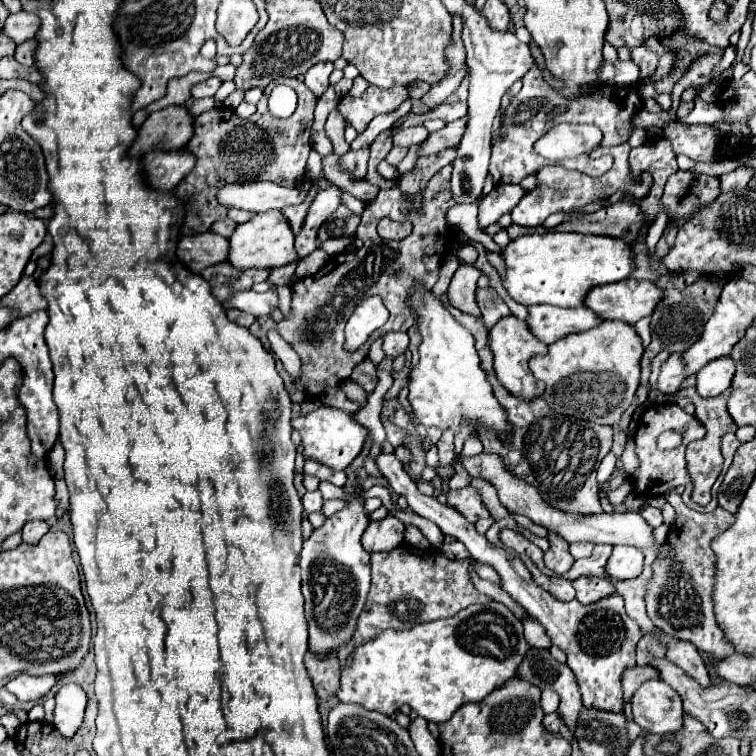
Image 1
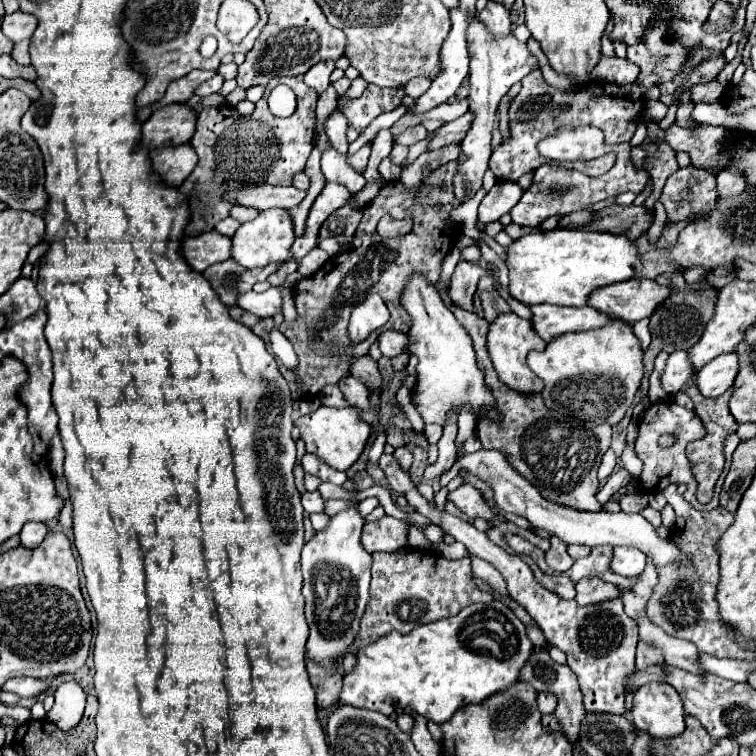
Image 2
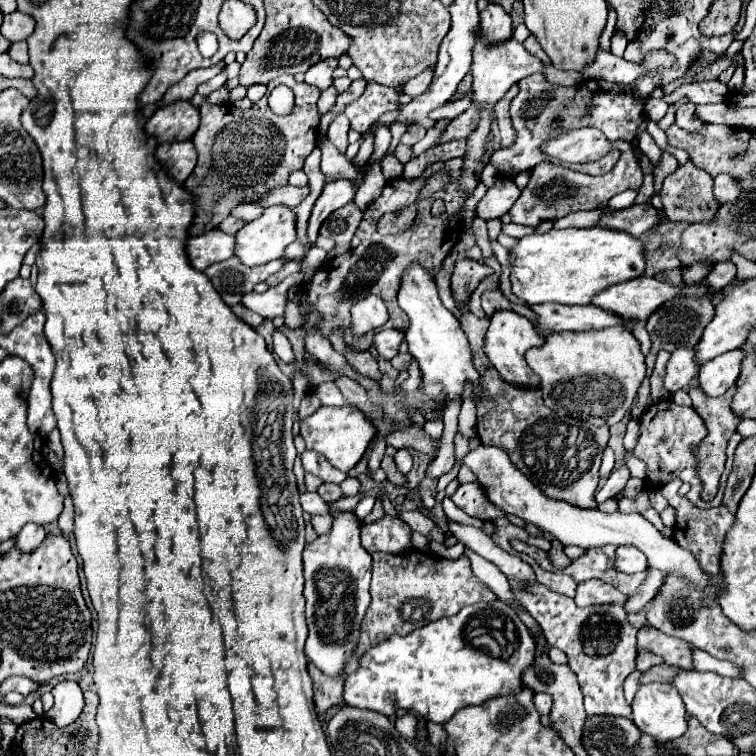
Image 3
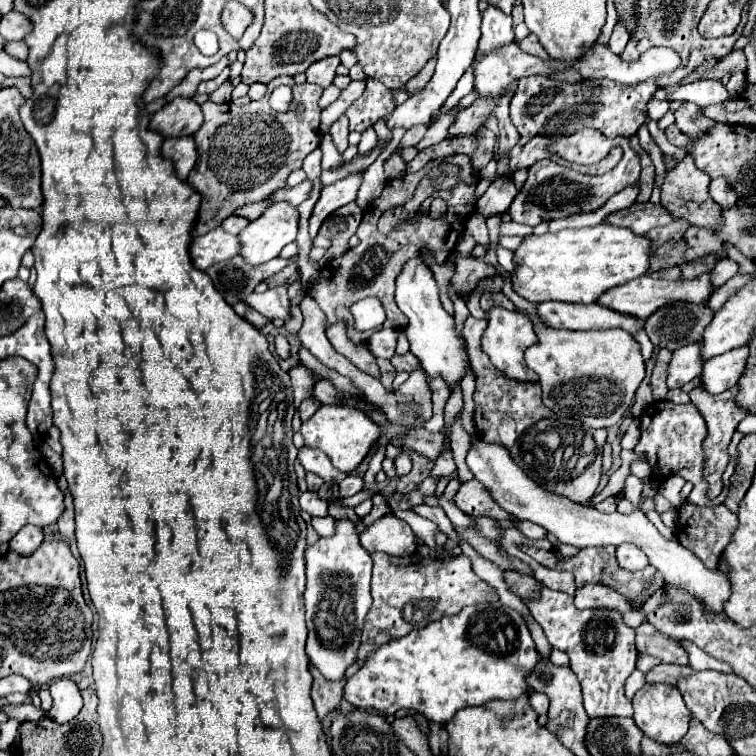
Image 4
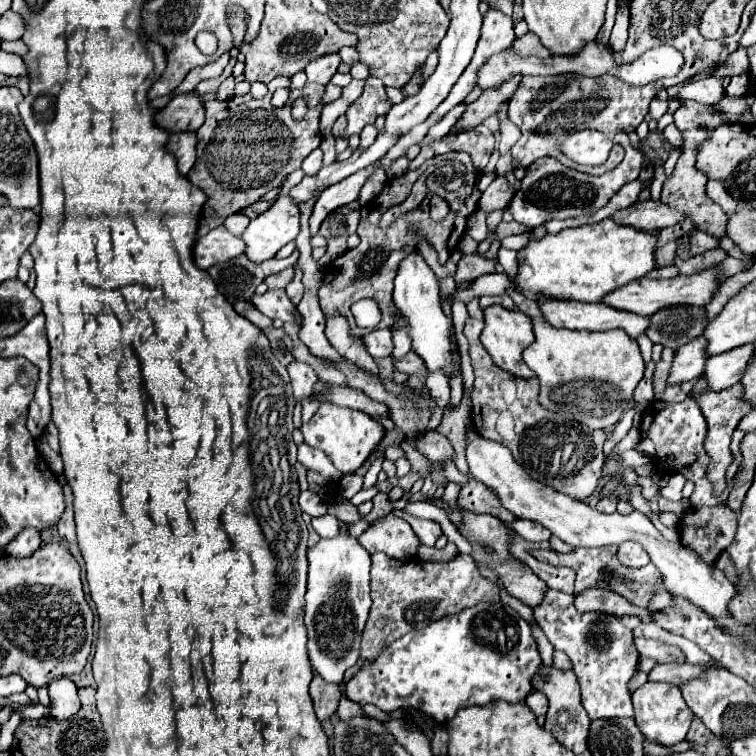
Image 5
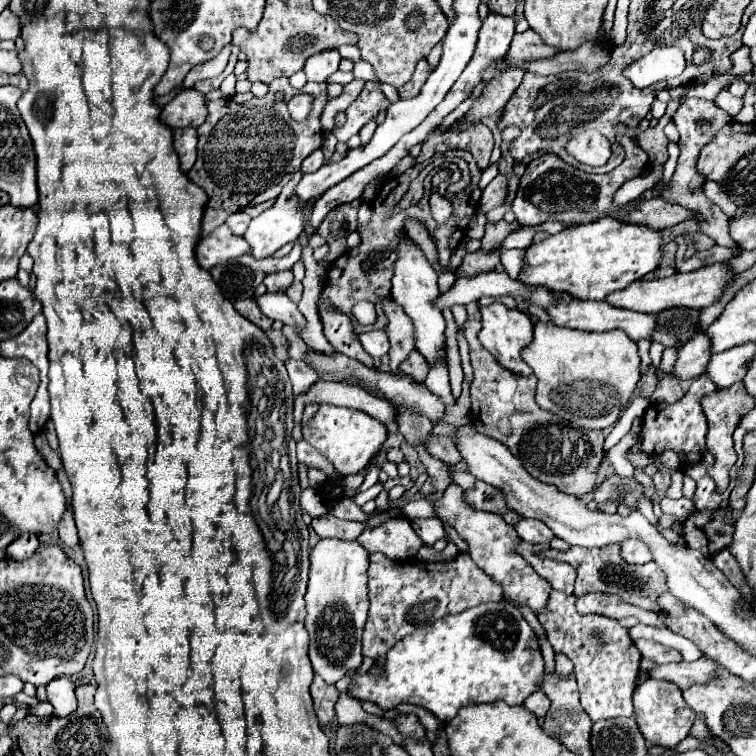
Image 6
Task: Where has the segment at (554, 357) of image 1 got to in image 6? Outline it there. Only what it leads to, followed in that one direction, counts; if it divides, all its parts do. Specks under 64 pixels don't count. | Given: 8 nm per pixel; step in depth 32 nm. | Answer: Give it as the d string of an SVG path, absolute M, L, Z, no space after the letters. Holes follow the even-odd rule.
M538 322L534 340L522 350L522 358L538 378L536 404L584 428L610 428L640 380L638 346L620 330L598 334Z

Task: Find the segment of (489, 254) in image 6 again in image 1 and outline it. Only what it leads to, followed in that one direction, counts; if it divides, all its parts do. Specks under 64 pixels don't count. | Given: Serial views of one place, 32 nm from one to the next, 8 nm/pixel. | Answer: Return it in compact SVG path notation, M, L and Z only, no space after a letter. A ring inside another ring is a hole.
M462 262L454 272L448 294L446 294L450 304L462 312L480 316L480 310L476 306L476 282L480 276L482 276L482 270L478 270L474 264Z

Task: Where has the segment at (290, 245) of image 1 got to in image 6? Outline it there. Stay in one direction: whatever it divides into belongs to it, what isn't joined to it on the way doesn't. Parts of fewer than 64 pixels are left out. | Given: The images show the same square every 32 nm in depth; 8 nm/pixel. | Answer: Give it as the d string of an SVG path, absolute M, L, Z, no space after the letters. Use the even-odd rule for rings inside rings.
M298 170L292 176L292 180L282 188L282 194L276 198L274 206L268 208L266 212L262 212L260 216L252 218L252 222L250 222L250 226L248 226L248 230L244 234L244 238L248 240L248 244L252 248L252 256L256 256L256 258L268 258L278 248L282 248L288 242L294 242L302 234L302 230L304 230L304 210L302 210L302 200L294 194L294 188L296 188L301 178L302 171Z

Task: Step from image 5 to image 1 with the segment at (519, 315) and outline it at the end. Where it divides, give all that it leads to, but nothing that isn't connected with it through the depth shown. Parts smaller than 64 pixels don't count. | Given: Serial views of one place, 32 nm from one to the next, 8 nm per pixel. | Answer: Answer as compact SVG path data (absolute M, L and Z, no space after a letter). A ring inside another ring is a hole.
M504 316L500 318L492 328L490 328L490 334L488 334L488 344L490 344L490 350L492 350L492 356L494 356L494 370L496 370L496 376L500 380L500 384L520 396L522 400L532 400L532 398L538 398L542 396L544 392L544 382L540 382L538 378L534 378L534 374L530 372L528 368L528 360L532 354L544 354L546 352L546 344L540 342L536 336L532 336L528 324L516 316Z

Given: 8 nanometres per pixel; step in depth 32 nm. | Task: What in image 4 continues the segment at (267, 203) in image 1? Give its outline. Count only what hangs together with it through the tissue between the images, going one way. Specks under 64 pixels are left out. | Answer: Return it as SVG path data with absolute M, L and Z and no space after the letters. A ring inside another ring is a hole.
M306 178L302 184L294 186L294 188L280 188L274 192L272 196L272 202L276 200L288 200L292 206L298 206L300 202L304 202L312 192L312 182Z

